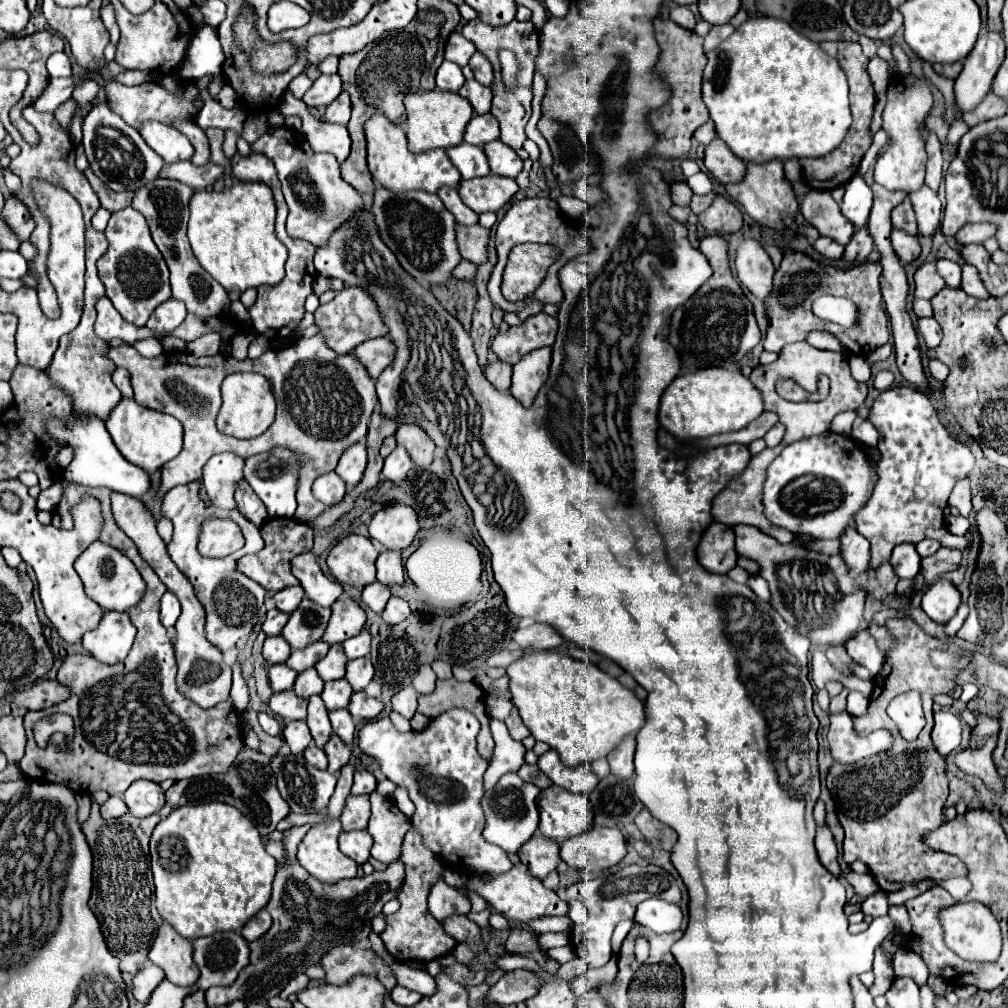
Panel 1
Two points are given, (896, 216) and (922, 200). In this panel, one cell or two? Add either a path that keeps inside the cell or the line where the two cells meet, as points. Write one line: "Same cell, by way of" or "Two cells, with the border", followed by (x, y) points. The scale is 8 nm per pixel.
Two cells, with the border (909, 197), (913, 210), (915, 211), (918, 234)

